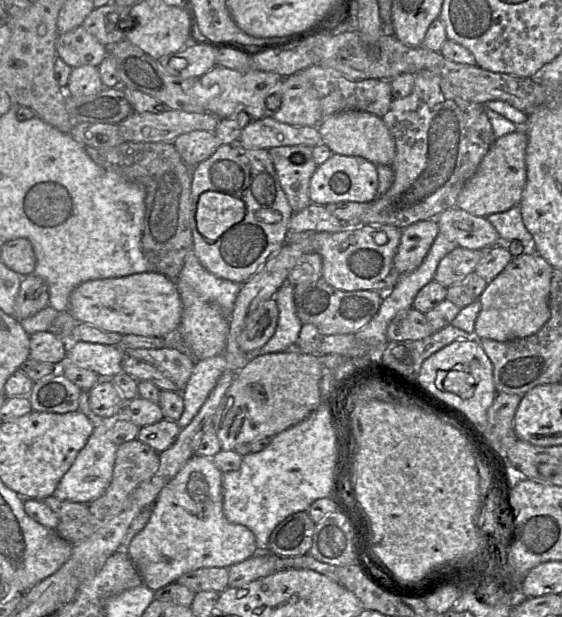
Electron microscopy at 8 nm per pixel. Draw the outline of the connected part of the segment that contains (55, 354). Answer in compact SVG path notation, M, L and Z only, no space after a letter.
M49 331L31 334L29 358L43 363L61 365L66 359L68 345Z

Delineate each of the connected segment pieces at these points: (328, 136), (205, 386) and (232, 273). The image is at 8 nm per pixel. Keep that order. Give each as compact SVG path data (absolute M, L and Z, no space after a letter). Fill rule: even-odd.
M344 111L325 118L318 126L322 143L333 154L361 157L376 166L392 166L395 142L382 118L363 111Z
M223 354L195 362L189 381L181 393L184 409L177 420L180 428L192 421L225 369L226 359Z
M239 141L231 144L222 144L210 158L191 169L190 227L192 231L192 250L201 265L219 278L243 284L253 276L269 257L275 254L285 244L288 224L293 213L278 180L268 150L248 150ZM207 191L216 191L239 198L246 206L246 213L243 220L215 242L205 240L198 232L196 226L195 215L198 200L200 195Z

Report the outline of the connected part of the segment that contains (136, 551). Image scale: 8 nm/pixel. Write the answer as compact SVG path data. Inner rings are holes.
M195 454L163 487L151 506L149 521L129 542L128 556L136 566L143 584L153 591L176 582L187 572L200 568L230 567L258 553L254 533L244 525L230 522L224 515L222 474L211 458Z

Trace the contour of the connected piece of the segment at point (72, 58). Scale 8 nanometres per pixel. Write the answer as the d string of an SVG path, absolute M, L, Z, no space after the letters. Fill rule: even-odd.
M83 26L59 33L55 48L57 57L72 69L83 65L98 67L108 54L108 48Z

